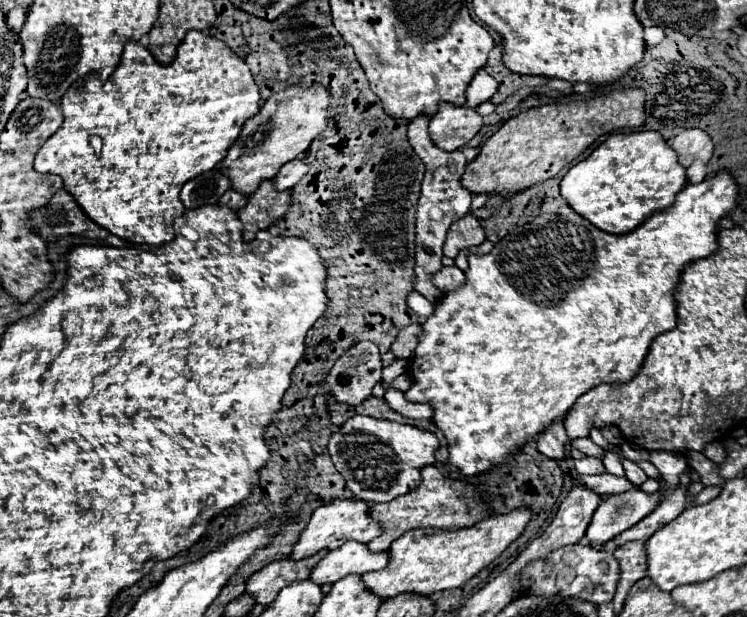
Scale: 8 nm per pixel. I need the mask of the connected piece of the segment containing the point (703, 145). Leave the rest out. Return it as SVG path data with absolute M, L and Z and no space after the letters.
M685 129L679 135L675 135L669 141L669 147L677 151L679 155L679 163L683 167L689 167L693 161L703 161L707 163L711 153L713 153L713 143L709 139L709 135L703 129Z

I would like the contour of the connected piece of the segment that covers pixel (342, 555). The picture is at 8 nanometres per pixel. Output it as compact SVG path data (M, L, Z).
M347 541L341 547L329 551L313 569L311 579L317 585L323 583L335 583L345 575L357 573L363 575L367 571L377 571L387 567L389 563L389 551L373 553L365 543L359 541Z

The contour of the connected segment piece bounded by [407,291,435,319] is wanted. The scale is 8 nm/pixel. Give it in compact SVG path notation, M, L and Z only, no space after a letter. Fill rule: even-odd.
M411 291L409 295L407 295L407 303L409 303L409 307L421 317L421 319L427 319L429 315L433 315L433 303L429 303L427 299L423 299L417 291Z

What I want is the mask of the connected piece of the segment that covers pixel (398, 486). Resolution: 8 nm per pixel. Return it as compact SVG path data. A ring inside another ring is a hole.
M369 415L349 417L329 439L329 455L337 471L347 481L347 487L357 499L371 503L395 499L397 495L403 495L407 487L417 487L421 483L421 475L417 477L417 471L435 463L437 447L439 441L431 431Z

